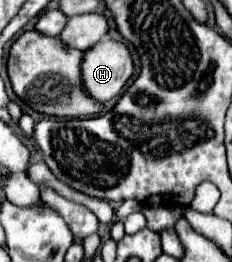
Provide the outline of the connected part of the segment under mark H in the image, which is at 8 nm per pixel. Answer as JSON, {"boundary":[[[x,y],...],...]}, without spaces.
{"boundary":[[[103,39],[83,53],[81,87],[97,103],[119,97],[131,73],[133,59],[125,43]]]}

